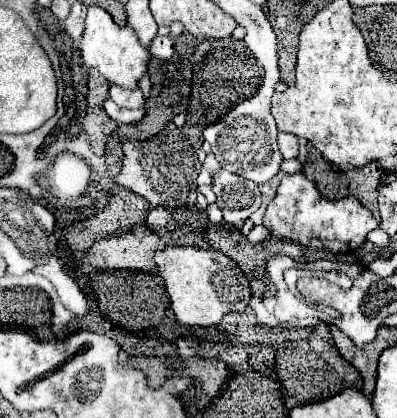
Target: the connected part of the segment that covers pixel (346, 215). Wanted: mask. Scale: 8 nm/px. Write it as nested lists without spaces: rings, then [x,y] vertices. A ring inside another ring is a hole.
[[[291,174],[281,180],[277,196],[267,206],[263,224],[271,228],[273,236],[277,238],[291,238],[303,246],[321,242],[321,246],[331,252],[349,252],[361,246],[365,242],[367,232],[379,228],[381,220],[375,218],[371,210],[365,210],[365,206],[355,196],[327,200],[319,196],[317,186],[303,174]]]

